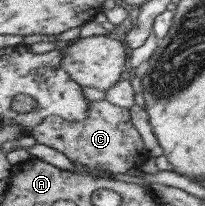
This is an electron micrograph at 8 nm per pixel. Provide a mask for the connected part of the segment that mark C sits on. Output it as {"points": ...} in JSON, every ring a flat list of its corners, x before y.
{"points":[[106,99,90,101,88,117,84,121,69,121,60,115,50,116,35,128,33,135,38,143,63,152,76,164,110,173,126,173,130,168,140,166,148,156,146,152,136,152,144,150,144,144,137,127,130,122,129,109,115,106]]}

